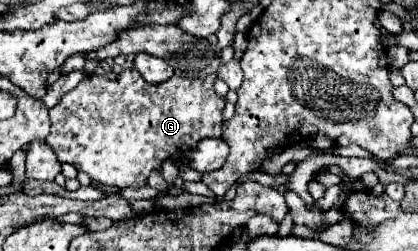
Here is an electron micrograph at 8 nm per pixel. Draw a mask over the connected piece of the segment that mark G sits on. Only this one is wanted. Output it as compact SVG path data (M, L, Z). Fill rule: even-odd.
M134 68L118 74L116 80L92 74L74 90L66 92L54 108L50 108L52 128L46 144L54 150L60 162L72 164L76 170L86 172L100 184L116 188L146 186L150 172L160 170L168 158L184 156L202 138L220 138L222 110L226 102L214 92L216 80L218 74L208 74L206 78L172 76L160 84L148 84Z

